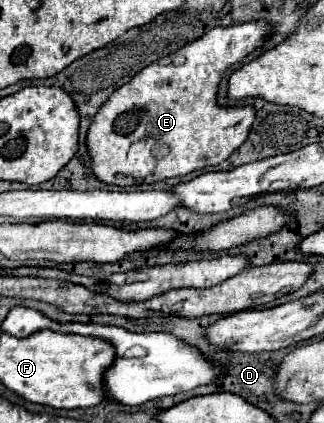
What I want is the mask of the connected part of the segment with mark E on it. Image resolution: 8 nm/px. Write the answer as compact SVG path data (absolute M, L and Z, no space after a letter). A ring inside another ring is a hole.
M251 21L251 23L245 23L245 25L231 25L231 27L225 27L225 29L213 27L213 29L207 31L203 37L199 37L197 41L187 43L187 45L185 45L183 49L179 49L177 53L173 53L173 55L169 55L169 57L165 57L165 59L159 59L159 61L147 65L147 67L141 69L127 85L119 87L119 89L113 93L113 97L109 97L107 105L97 111L93 123L91 123L89 131L87 131L87 141L85 141L85 143L87 143L89 157L91 157L91 171L93 171L93 175L95 175L99 181L107 183L107 185L129 187L129 185L157 183L157 181L165 181L165 179L171 179L171 177L183 177L183 175L187 175L187 173L191 173L191 171L197 171L197 169L203 169L203 167L209 167L209 165L217 165L217 163L225 161L225 159L247 139L249 129L251 129L251 123L253 123L253 119L255 119L255 109L253 109L253 107L231 107L231 109L219 107L219 105L217 105L217 85L219 85L221 75L225 73L225 69L231 67L233 63L241 61L243 57L247 57L247 55L249 55L251 51L255 51L257 47L261 47L271 29L273 29L273 27L267 25L265 21Z

